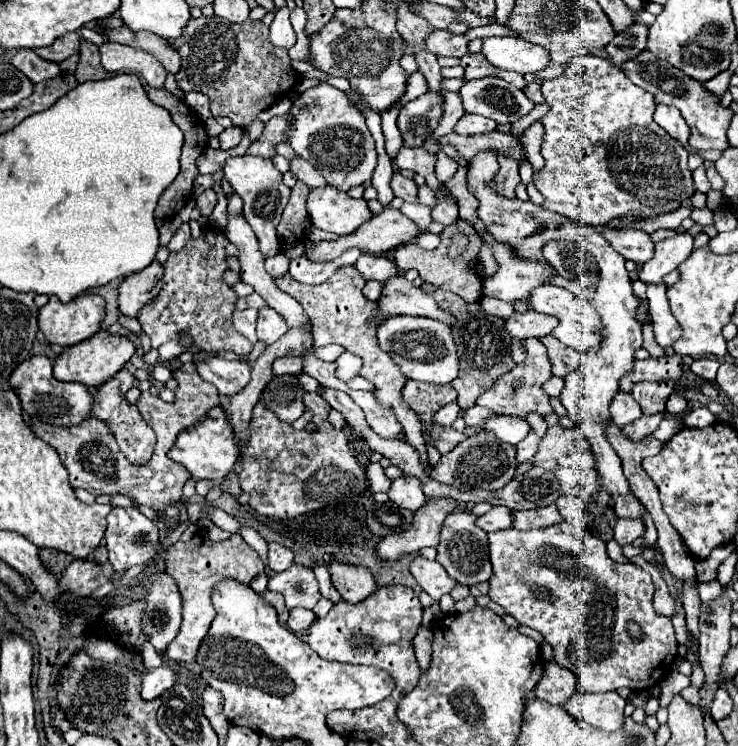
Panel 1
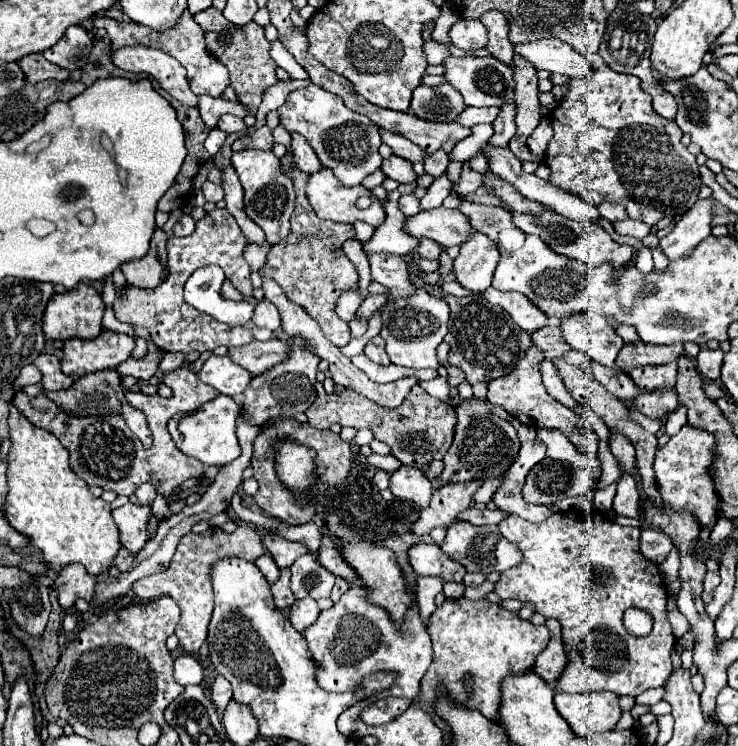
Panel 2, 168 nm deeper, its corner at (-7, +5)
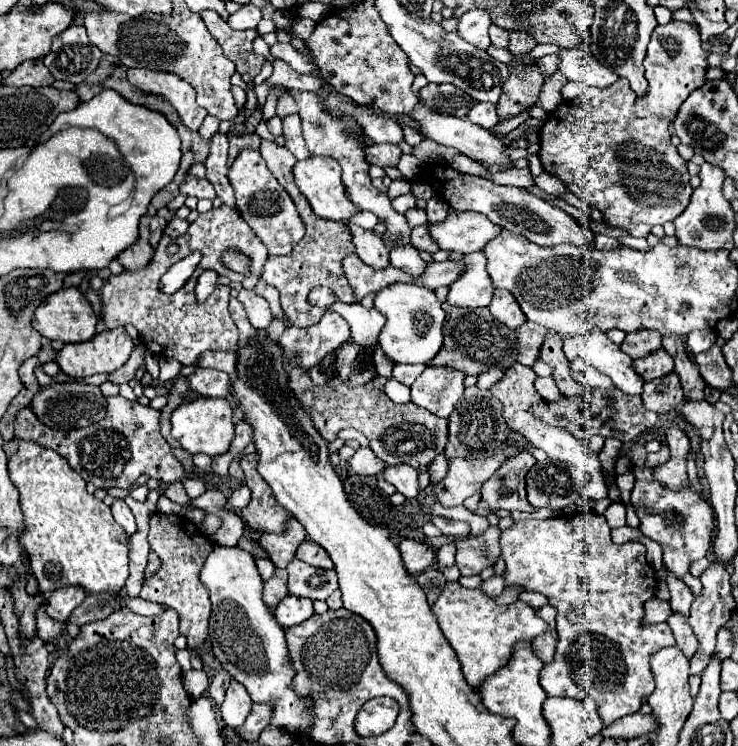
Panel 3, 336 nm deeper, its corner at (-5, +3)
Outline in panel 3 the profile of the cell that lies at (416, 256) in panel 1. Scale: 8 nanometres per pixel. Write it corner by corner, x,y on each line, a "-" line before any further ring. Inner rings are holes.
419,225
413,227
413,247
421,247
425,251
439,251
439,245
435,243
435,239
429,235
429,225

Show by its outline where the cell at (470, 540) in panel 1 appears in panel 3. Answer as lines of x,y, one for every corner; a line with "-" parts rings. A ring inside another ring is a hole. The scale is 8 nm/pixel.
489,527
479,537
465,537
457,539
457,567
461,575
479,575
485,567
493,565
499,555
499,527

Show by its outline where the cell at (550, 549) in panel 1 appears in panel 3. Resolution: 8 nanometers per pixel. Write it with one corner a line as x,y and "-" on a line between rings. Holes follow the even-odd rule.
593,511
575,515
559,515
545,521
519,521
501,533
501,557
507,563
507,585
521,585
525,591
537,591
549,597
557,609
557,651
553,663
541,669
541,687
553,697
591,697
599,709
605,727
625,715
639,711
643,697
655,691
653,673
649,671
649,655
661,647
675,645
667,623
649,625
643,621
643,605
655,595
655,569
645,559
645,545
627,541
615,545
607,519

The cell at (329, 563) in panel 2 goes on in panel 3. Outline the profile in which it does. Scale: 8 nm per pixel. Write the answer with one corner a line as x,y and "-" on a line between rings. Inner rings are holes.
305,539
299,549
297,549
297,559
305,561
307,565
313,565
313,567
321,567
321,569
333,569
333,561
329,559
327,551
321,549
317,543

